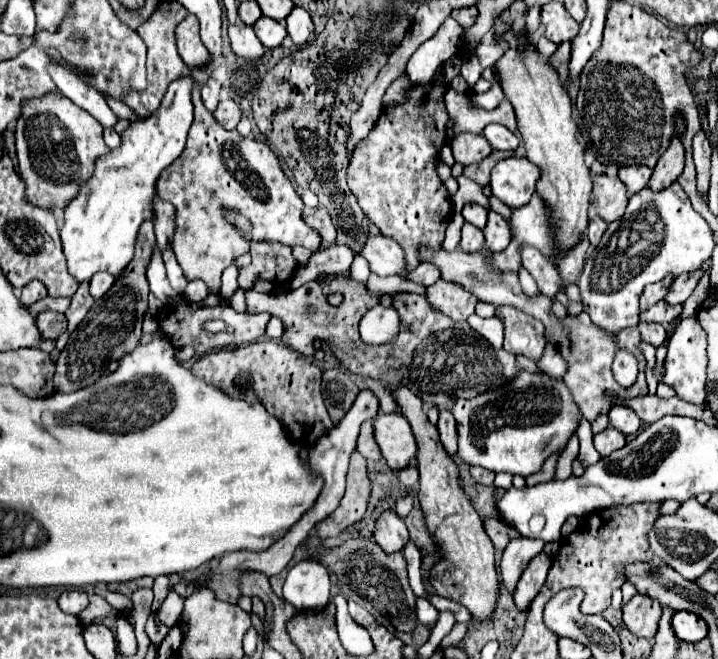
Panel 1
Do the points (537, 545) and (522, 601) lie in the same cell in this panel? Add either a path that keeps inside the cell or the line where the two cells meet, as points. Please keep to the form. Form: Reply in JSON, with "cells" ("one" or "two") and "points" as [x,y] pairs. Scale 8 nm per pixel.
{"cells":"two","points":[[512,593],[515,593],[520,577],[523,575],[524,569],[529,565],[529,562],[535,556],[544,552]]}

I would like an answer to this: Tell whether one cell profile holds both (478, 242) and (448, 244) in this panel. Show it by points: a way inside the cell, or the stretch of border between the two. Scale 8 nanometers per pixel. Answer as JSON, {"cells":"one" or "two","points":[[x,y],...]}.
{"cells":"two","points":[[458,249],[461,241],[463,224],[465,224],[466,221]]}

